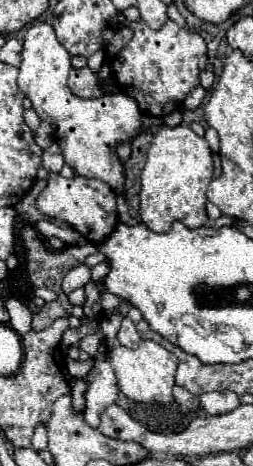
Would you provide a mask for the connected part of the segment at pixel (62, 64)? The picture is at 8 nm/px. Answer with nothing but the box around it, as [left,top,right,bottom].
[18,22,142,194]

